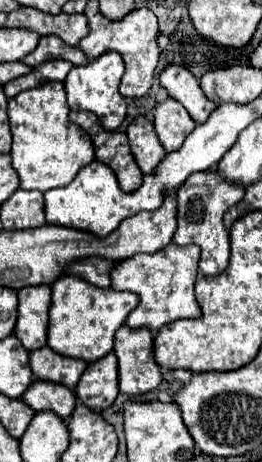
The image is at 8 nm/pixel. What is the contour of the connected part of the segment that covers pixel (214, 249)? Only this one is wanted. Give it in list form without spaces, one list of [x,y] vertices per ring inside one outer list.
[[[217,170],[215,172],[195,172],[177,188],[177,230],[173,242],[179,246],[197,244],[201,246],[199,268],[205,276],[221,274],[229,262],[229,232],[223,226],[223,214],[227,208],[235,206],[245,194],[245,188],[237,182],[225,180]]]

